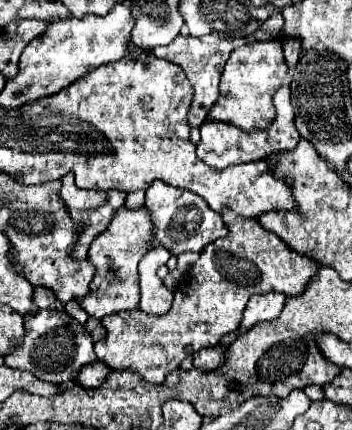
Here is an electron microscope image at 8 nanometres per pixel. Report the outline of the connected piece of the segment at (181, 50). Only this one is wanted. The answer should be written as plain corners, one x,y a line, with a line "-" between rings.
258,29
254,35
248,35
246,39
220,39
218,35
206,35
206,37
182,37
182,35
178,35
178,39
174,39
170,45
152,49
152,55
180,65
182,71
186,73
186,77
190,79
190,85
194,89
192,107
188,111
188,125
190,127
200,127
206,121
206,115
208,115
210,107
214,105
214,99
218,99
218,81
222,75
222,67
224,67
228,55
232,53
232,49
238,45
244,45
244,43
266,41
266,39
270,39
270,37
264,29

